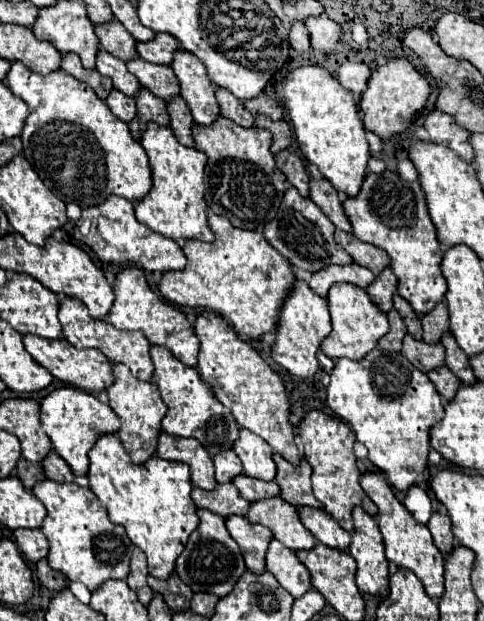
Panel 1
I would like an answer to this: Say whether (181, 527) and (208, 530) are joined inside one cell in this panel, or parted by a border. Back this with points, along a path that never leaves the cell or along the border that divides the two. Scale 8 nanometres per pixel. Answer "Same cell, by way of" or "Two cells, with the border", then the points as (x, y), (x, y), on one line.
Two cells, with the border (174, 572), (177, 557), (185, 548), (192, 532), (199, 526), (199, 518), (196, 514), (198, 508)

